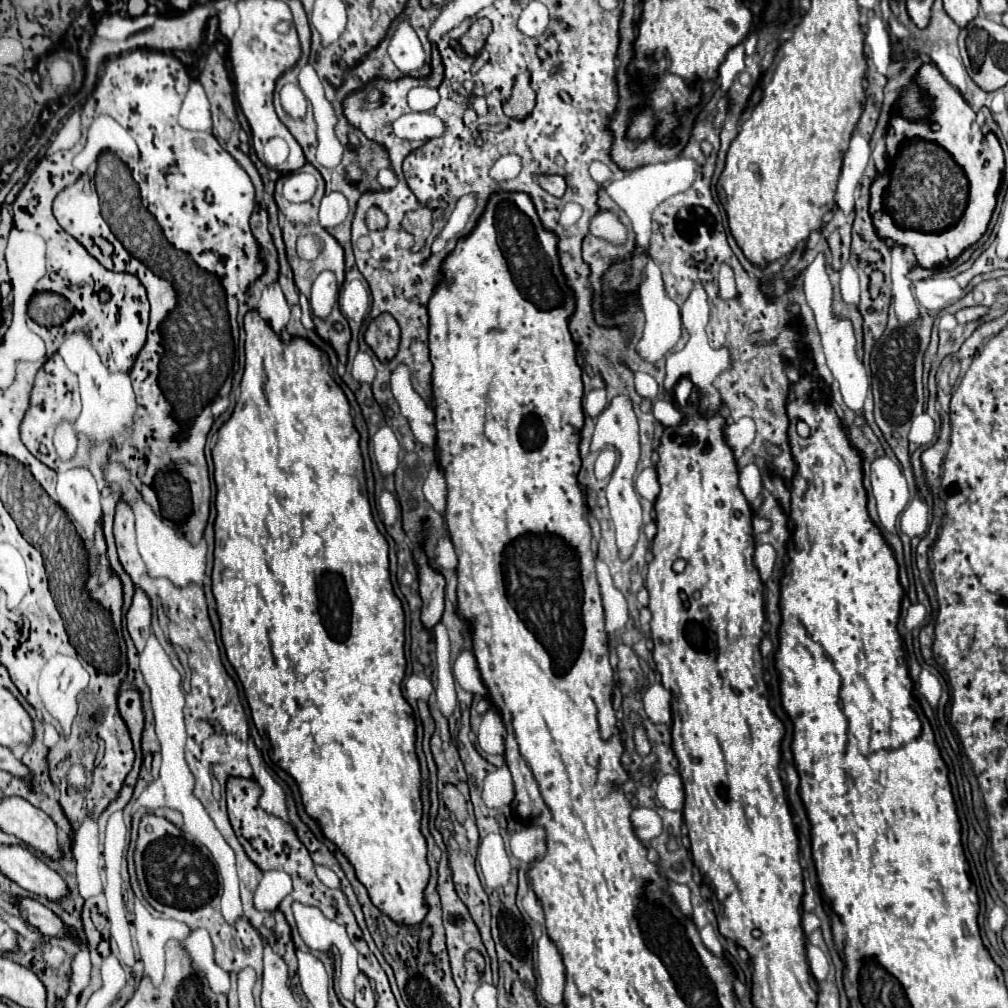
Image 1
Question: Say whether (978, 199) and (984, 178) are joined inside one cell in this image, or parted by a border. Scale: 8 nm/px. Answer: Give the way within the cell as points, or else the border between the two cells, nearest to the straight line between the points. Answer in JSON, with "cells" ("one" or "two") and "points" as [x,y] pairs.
{"cells":"one","points":[[985,191]]}

